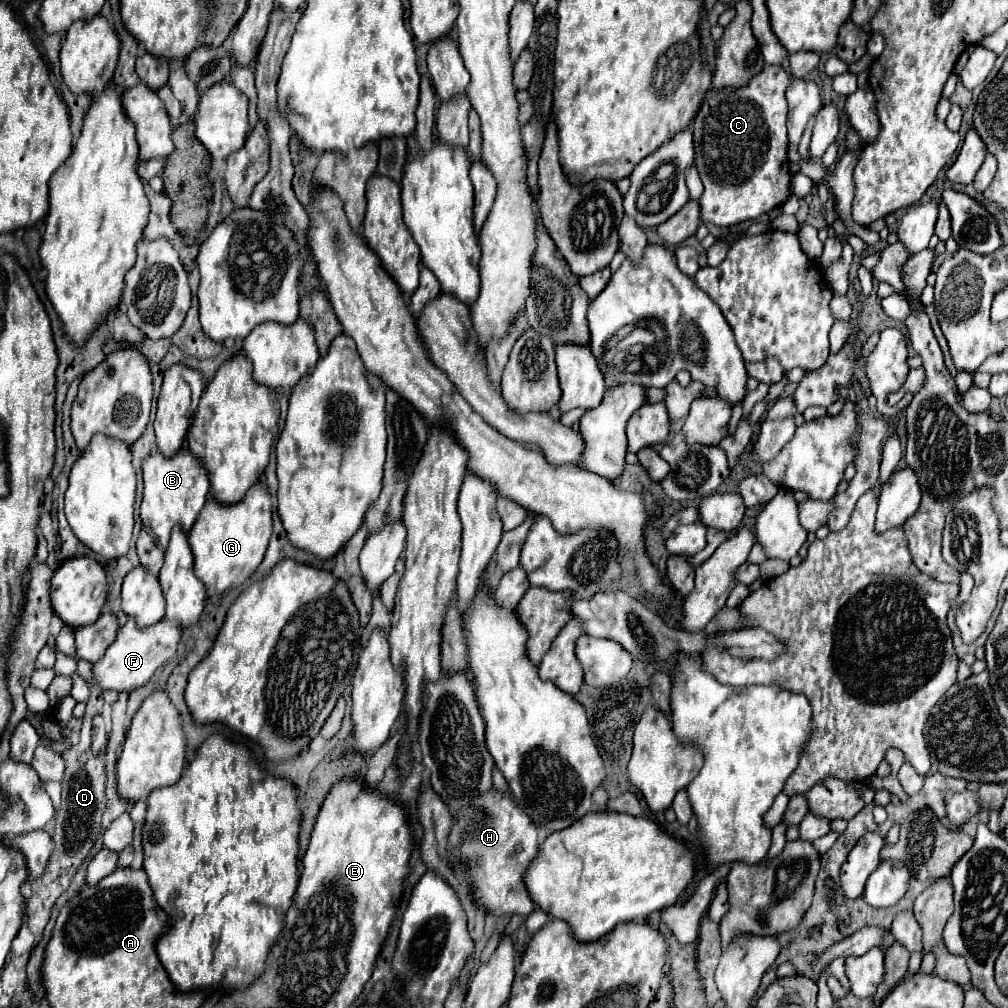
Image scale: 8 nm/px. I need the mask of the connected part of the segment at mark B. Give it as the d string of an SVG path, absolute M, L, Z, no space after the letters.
M181 449L177 451L173 457L165 457L163 453L151 453L149 457L143 459L143 501L141 501L141 519L143 519L143 525L145 529L155 537L157 545L161 549L167 547L167 541L169 541L169 535L171 535L171 529L173 525L181 525L183 531L189 531L201 511L201 507L205 505L207 501L207 495L209 495L209 475L207 475L207 467L201 463L201 459L197 459L195 455L191 455L187 449Z

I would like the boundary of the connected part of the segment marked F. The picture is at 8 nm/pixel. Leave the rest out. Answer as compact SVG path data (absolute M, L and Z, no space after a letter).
M129 617L125 627L119 629L117 639L107 649L103 659L93 665L95 681L101 685L101 689L115 689L115 691L131 691L143 687L153 677L153 673L175 655L181 635L183 625L175 625L175 621L161 619L159 623L141 629L137 627L135 619Z

